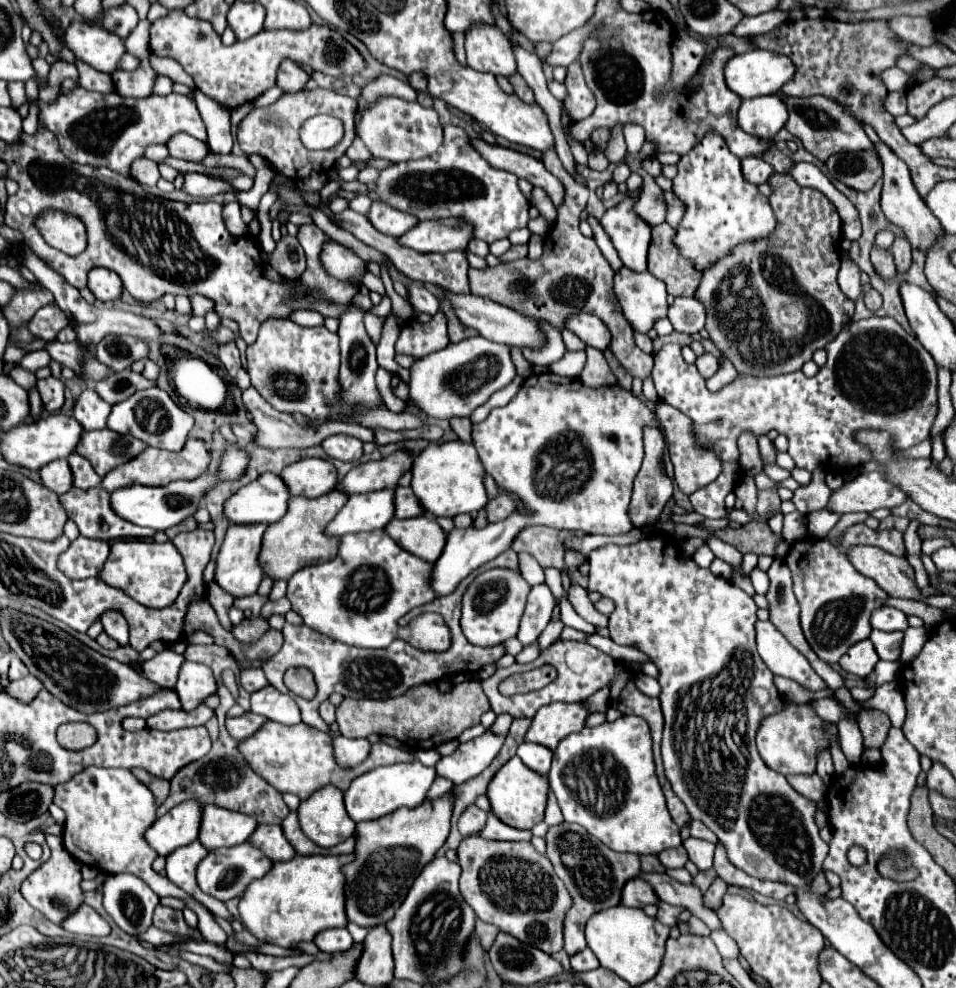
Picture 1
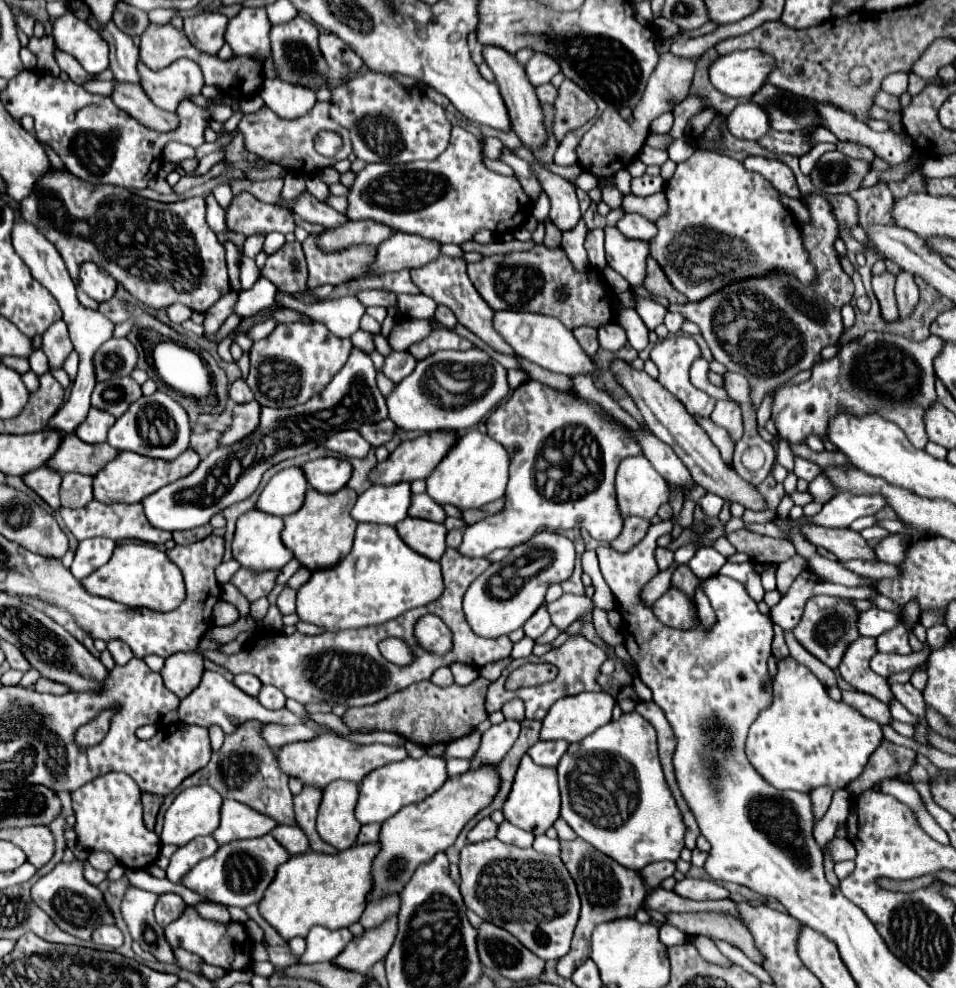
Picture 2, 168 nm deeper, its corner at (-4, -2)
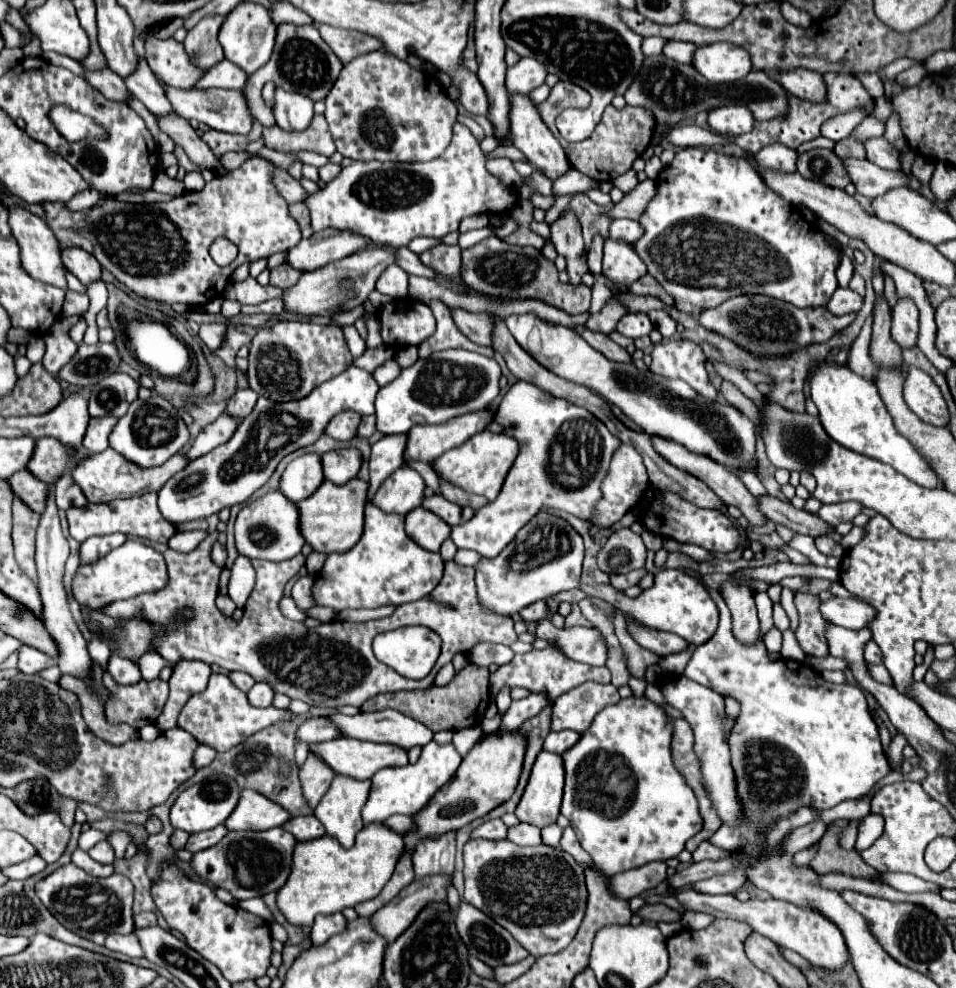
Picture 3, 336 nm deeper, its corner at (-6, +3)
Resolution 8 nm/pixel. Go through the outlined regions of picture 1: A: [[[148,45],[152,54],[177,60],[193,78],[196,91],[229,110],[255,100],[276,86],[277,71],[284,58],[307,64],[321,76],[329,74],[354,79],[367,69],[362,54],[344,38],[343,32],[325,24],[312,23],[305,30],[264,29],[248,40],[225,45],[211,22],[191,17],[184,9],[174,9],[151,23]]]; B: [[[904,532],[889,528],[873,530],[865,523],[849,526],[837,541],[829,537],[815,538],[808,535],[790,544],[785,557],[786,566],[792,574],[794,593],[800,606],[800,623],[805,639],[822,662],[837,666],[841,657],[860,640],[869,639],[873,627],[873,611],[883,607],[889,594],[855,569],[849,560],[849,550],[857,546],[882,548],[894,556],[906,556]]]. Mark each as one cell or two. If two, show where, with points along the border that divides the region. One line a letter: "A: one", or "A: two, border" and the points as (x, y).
A: one
B: one

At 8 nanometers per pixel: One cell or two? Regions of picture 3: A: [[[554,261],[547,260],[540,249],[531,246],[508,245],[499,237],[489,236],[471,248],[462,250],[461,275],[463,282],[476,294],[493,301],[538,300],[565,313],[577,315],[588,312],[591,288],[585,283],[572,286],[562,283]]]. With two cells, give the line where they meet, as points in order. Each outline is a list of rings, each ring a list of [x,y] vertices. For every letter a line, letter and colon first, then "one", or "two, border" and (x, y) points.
A: one

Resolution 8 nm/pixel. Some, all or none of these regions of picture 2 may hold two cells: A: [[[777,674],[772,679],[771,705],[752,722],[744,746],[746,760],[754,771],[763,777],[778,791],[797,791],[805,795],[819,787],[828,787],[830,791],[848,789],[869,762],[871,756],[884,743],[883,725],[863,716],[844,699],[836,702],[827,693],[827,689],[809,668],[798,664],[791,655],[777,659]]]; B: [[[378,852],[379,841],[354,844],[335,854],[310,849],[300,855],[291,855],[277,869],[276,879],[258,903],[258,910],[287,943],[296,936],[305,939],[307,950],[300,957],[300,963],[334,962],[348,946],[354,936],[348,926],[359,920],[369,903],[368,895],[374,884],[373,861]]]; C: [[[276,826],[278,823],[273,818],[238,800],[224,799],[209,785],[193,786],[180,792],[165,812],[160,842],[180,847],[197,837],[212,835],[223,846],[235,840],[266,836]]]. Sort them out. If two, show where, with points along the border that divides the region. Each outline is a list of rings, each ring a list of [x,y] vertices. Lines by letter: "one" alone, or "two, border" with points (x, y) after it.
A: one
B: two, border (347, 928), (328, 929), (322, 925), (315, 925), (306, 934), (305, 938)
C: two, border (224, 799), (220, 807), (219, 824), (212, 834)

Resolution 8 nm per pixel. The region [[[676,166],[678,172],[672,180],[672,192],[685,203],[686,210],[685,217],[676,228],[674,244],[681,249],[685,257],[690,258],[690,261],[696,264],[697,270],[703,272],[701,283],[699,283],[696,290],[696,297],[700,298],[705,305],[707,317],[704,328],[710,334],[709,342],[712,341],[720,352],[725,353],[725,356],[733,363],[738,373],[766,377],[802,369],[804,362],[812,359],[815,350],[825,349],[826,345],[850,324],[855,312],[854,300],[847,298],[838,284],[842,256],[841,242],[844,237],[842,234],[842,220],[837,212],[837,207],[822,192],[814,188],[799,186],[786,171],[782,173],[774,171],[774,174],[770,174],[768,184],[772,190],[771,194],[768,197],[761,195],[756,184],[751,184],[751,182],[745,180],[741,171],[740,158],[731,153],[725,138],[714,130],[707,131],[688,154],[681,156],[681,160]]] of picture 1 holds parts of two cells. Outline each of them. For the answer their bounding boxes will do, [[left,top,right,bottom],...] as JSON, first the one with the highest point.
[[672,130,776,272],[696,171,855,377]]

